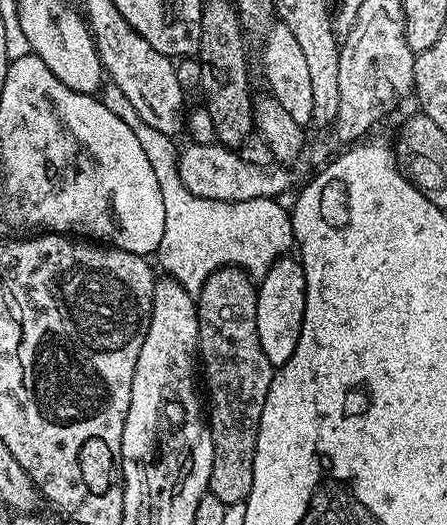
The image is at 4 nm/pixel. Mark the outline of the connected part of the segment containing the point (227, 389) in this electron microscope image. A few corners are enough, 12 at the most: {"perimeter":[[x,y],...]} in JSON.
{"perimeter":[[253,323],[201,358],[215,444],[209,491],[256,488],[253,455],[273,366]]}

